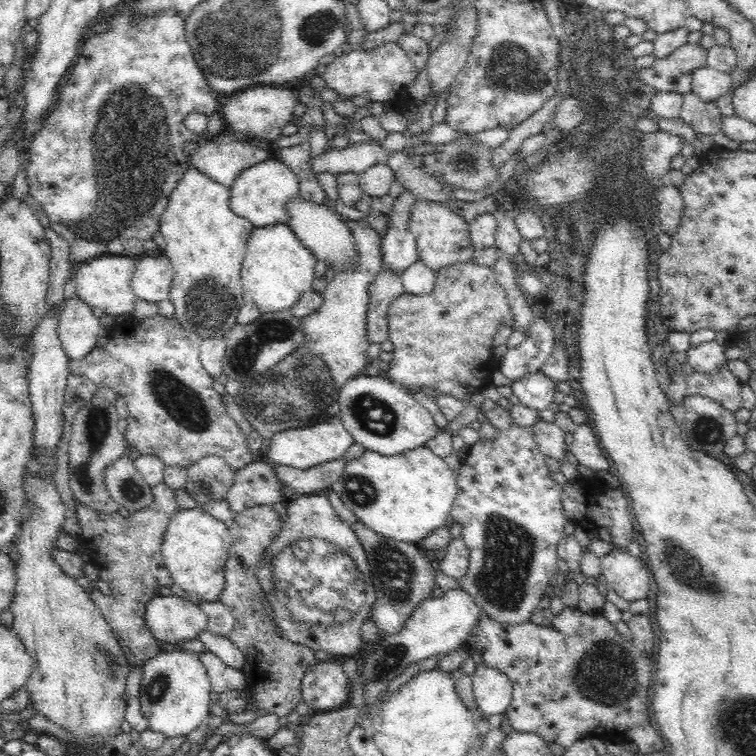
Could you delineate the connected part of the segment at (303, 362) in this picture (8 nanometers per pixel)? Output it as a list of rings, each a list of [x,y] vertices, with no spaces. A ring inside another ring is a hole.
[[[343,220],[343,222],[347,228],[350,228],[351,236],[354,237],[357,257],[347,267],[336,271],[334,279],[325,286],[325,290],[321,294],[322,306],[302,320],[303,332],[305,332],[309,344],[302,345],[288,357],[282,358],[281,362],[263,373],[262,378],[260,376],[250,378],[243,386],[240,395],[233,397],[239,402],[248,424],[264,444],[271,444],[276,433],[295,429],[298,426],[314,426],[338,415],[340,413],[339,391],[346,385],[346,382],[363,375],[369,366],[370,358],[367,356],[369,347],[367,343],[367,311],[370,298],[368,285],[374,282],[376,275],[382,270],[382,238],[369,225],[358,224],[357,221],[346,222]]]

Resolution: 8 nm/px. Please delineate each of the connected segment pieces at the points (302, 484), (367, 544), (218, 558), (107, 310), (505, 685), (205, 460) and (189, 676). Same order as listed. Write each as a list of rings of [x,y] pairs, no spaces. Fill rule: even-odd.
[[[340,458],[304,470],[284,465],[273,467],[278,479],[288,485],[291,496],[296,497],[330,488],[342,476],[345,464]]]
[[[358,520],[351,524],[351,529],[363,546],[375,591],[376,600],[372,603],[369,616],[380,631],[396,634],[414,610],[424,600],[432,598],[437,587],[436,569],[430,559],[420,551],[418,544],[395,541]]]
[[[202,507],[180,509],[163,535],[161,553],[170,579],[192,596],[192,602],[218,602],[225,588],[225,566],[233,541],[229,524],[212,517]]]
[[[100,255],[82,263],[75,273],[75,293],[78,299],[90,307],[99,308],[103,315],[128,315],[133,313],[136,296],[131,287],[131,278],[135,271],[136,258],[118,255]]]
[[[482,663],[476,668],[473,691],[478,708],[489,717],[504,714],[513,696],[511,682],[499,670],[486,668]]]
[[[202,457],[187,468],[184,488],[201,506],[212,498],[225,498],[235,478],[235,471],[223,458]]]
[[[179,649],[159,652],[144,662],[139,689],[139,704],[148,728],[168,738],[185,736],[209,722],[211,680],[196,654],[184,654]]]

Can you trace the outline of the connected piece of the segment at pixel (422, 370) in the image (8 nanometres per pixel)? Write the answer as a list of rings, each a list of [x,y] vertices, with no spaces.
[[[470,260],[468,262],[462,262],[441,268],[436,273],[435,285],[430,291],[430,294],[414,295],[404,293],[402,295],[398,295],[398,298],[396,298],[394,302],[391,303],[387,313],[387,322],[389,323],[389,340],[394,343],[394,348],[391,351],[393,358],[391,359],[391,362],[388,363],[389,372],[386,378],[392,383],[399,385],[406,391],[423,393],[424,388],[433,388],[440,394],[447,394],[451,397],[462,400],[472,397],[473,394],[476,394],[476,392],[480,392],[480,388],[486,388],[492,384],[493,373],[499,369],[499,366],[496,366],[496,362],[494,362],[494,360],[488,356],[488,354],[490,354],[490,344],[493,344],[492,340],[494,340],[494,336],[501,329],[506,328],[511,331],[514,330],[515,319],[513,316],[513,310],[514,309],[511,308],[511,302],[509,302],[508,294],[506,294],[506,291],[500,286],[500,284],[498,284],[491,267],[473,263]]]

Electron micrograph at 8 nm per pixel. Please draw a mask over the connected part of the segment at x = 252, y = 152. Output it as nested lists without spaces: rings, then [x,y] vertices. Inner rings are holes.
[[[224,136],[196,147],[188,161],[202,174],[209,175],[214,182],[229,187],[243,170],[255,163],[266,162],[267,158],[270,158],[268,150],[244,146],[236,138]]]

